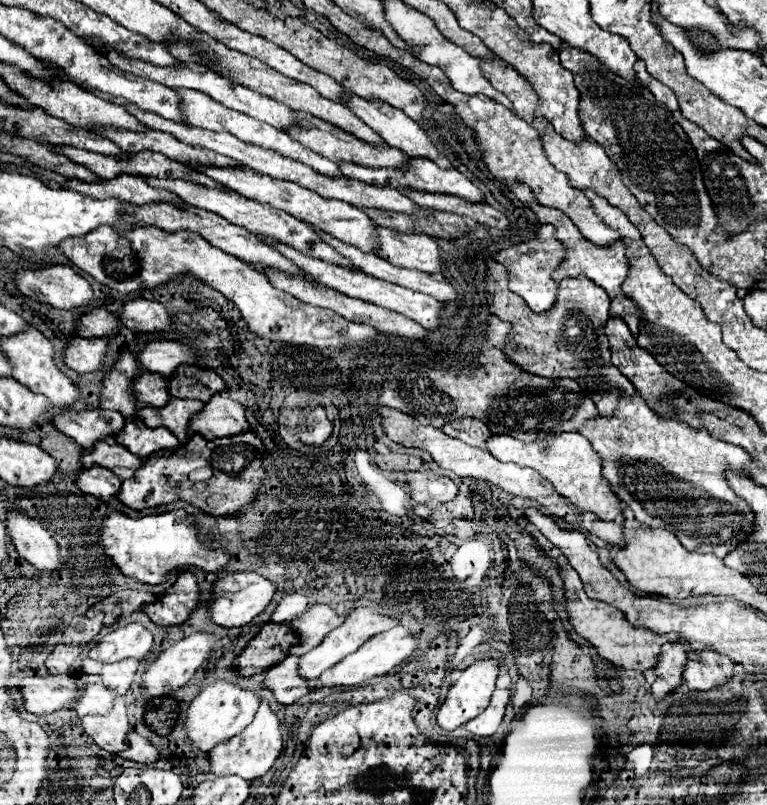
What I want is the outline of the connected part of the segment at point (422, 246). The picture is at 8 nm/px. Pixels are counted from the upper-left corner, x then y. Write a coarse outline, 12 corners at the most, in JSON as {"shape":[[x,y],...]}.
{"shape":[[380,227],[378,255],[396,267],[442,271],[428,235]]}

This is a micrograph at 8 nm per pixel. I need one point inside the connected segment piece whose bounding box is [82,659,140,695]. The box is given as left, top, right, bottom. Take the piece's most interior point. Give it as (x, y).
(119, 676)

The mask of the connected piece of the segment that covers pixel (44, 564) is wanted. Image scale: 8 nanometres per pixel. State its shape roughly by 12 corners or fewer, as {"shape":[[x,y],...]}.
{"shape":[[20,511],[8,513],[19,556],[42,573],[62,567],[56,539]]}

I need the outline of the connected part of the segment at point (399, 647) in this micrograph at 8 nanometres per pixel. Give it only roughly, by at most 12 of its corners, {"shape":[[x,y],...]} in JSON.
{"shape":[[404,625],[368,639],[318,677],[318,685],[356,687],[414,655]]}

